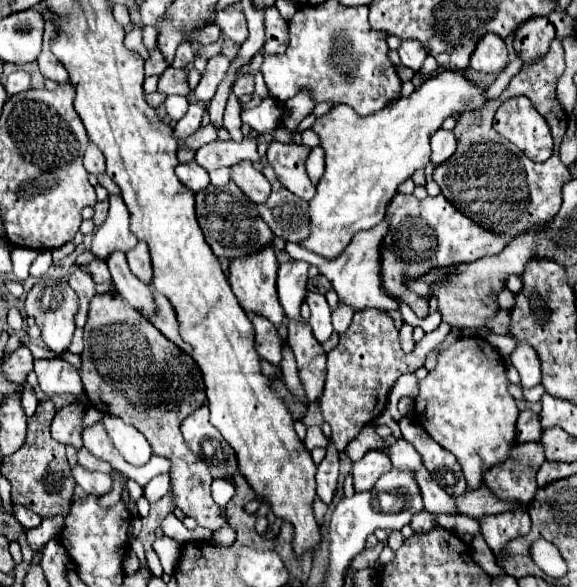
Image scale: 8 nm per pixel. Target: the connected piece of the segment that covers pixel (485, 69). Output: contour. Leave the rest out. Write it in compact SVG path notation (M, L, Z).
M484 34L484 38L478 40L476 50L470 58L470 70L476 72L486 84L490 84L506 68L506 64L508 50L502 38L498 34Z

